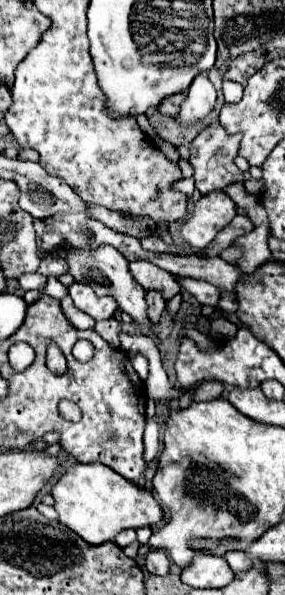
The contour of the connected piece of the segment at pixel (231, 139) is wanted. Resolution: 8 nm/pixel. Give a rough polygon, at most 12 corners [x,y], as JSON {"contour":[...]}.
{"contour":[[212,122],[190,142],[202,194],[244,182],[242,134]]}

